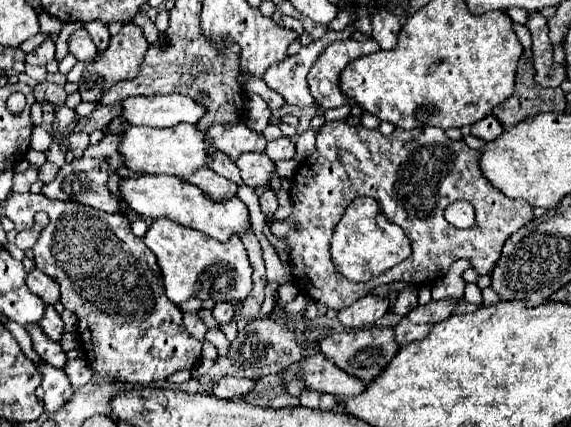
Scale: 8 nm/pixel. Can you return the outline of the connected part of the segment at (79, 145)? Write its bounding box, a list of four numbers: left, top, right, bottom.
[67,132,89,158]

